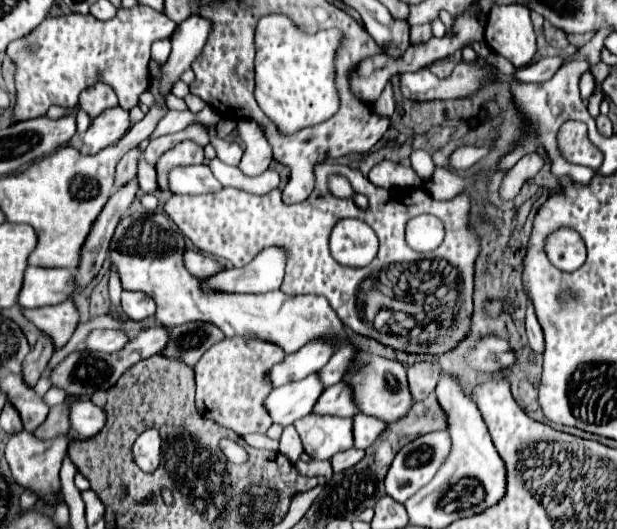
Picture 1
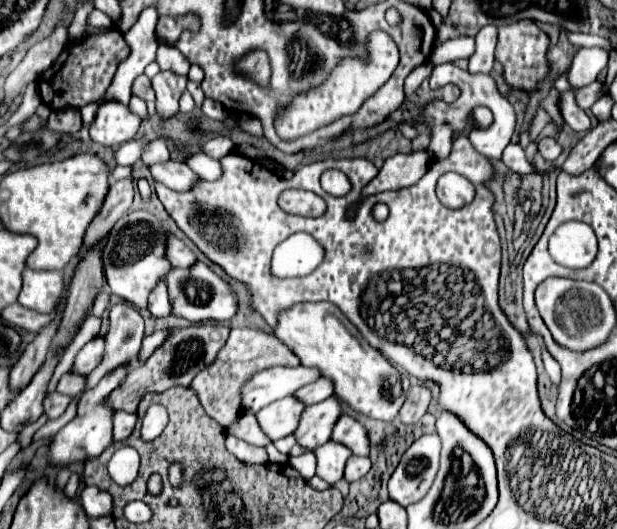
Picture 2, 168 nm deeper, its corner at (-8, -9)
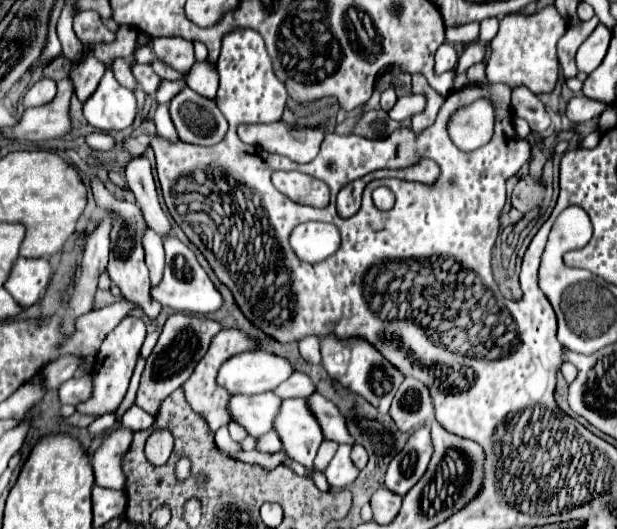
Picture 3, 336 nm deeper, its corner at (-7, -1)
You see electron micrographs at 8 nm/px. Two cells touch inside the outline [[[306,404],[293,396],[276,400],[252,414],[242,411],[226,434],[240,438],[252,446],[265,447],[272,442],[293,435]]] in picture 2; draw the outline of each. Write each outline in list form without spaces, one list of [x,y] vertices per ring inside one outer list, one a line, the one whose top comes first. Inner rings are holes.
[[[288,396],[261,408],[256,412],[256,419],[262,433],[266,434],[268,440],[275,443],[281,438],[293,435],[305,407],[306,404],[297,398]]]
[[[242,411],[240,417],[237,417],[235,422],[227,427],[226,434],[240,438],[244,442],[257,447],[265,447],[272,443],[266,437],[266,434],[262,433],[256,414],[249,411]]]

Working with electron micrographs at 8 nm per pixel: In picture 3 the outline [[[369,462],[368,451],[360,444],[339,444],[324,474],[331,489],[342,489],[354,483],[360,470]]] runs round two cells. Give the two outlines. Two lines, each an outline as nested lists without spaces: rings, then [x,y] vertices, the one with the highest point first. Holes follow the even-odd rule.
[[[339,444],[332,460],[330,460],[324,474],[331,489],[342,489],[354,483],[360,469],[356,468],[351,459],[351,445]]]
[[[355,443],[351,445],[351,459],[356,468],[363,470],[366,467],[366,463],[369,462],[368,451],[364,449],[364,446]]]

